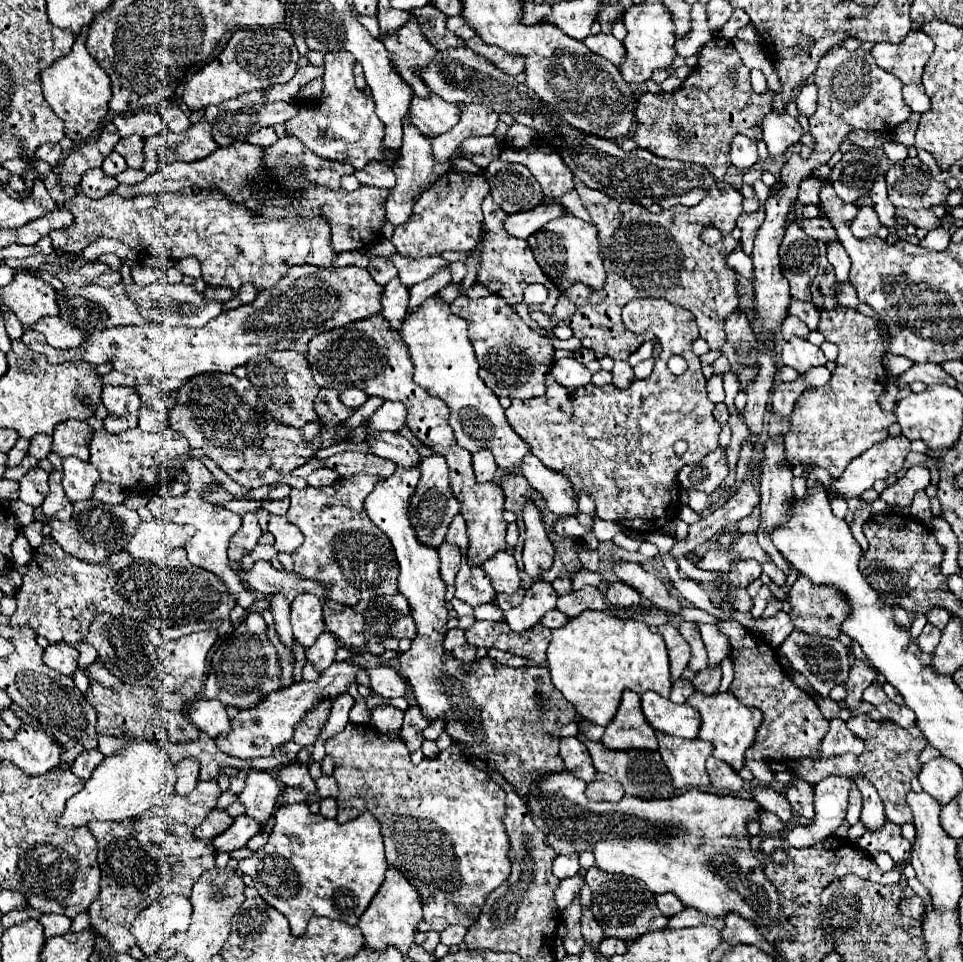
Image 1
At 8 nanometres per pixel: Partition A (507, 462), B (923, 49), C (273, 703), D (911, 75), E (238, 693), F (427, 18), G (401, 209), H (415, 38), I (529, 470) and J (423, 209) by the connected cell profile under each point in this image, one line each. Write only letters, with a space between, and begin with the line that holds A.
A
B D
C
E
F
G
H
I
J

